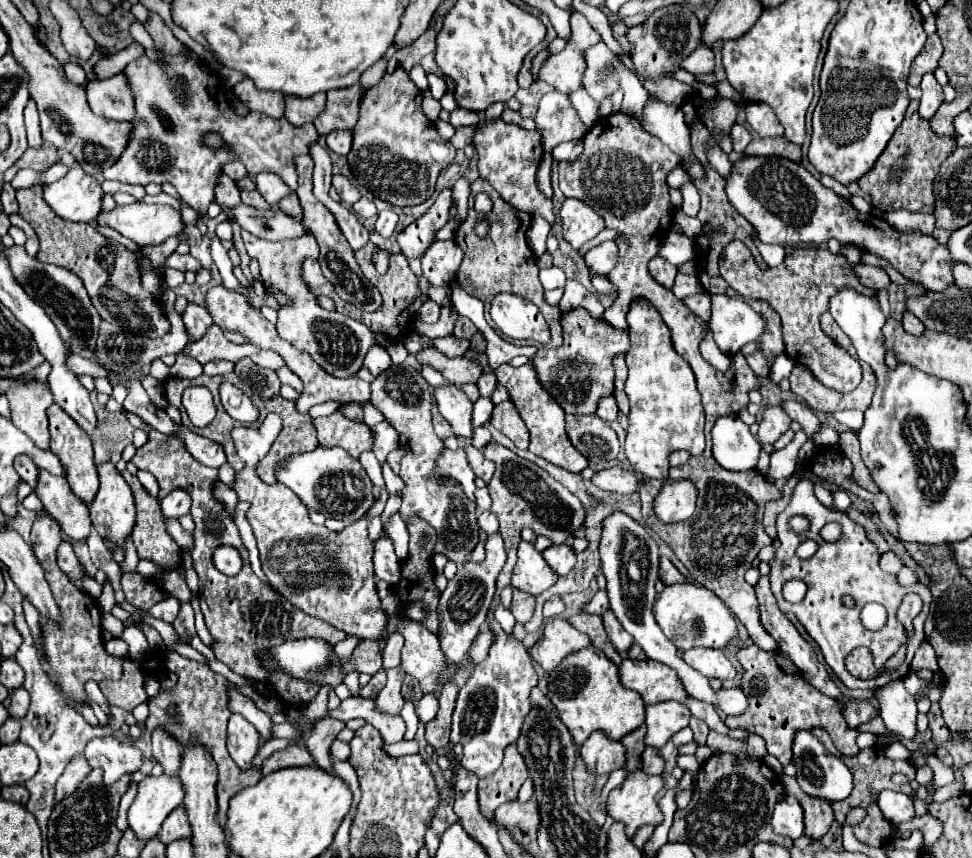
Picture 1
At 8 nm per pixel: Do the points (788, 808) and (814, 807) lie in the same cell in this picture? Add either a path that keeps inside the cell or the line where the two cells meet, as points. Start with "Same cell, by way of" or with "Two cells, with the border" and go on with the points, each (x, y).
Two cells, with the border (786, 795), (790, 795), (796, 798), (796, 800), (798, 800), (798, 802), (800, 803), (800, 806), (802, 806), (803, 808), (805, 826), (804, 835)

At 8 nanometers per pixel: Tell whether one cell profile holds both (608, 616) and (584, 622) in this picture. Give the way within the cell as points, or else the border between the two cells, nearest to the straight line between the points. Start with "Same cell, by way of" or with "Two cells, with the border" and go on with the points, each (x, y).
Two cells, with the border (601, 615), (608, 638), (624, 656)

